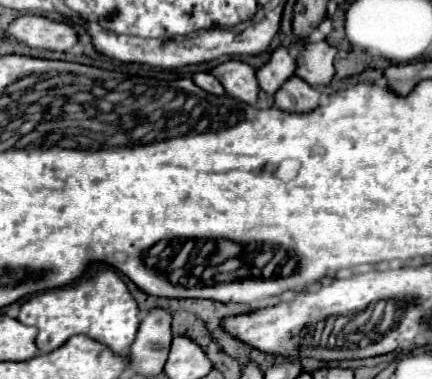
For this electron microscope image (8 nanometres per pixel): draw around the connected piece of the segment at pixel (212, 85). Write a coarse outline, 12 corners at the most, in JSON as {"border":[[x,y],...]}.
{"border":[[194,74],[194,84],[202,90],[222,96],[220,84],[212,74]]}

